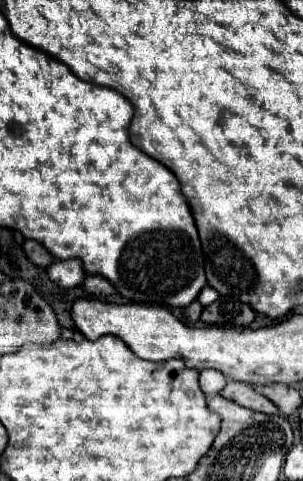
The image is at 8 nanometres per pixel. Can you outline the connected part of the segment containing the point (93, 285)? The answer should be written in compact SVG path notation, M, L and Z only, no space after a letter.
M87 276L83 286L85 286L85 292L91 296L109 296L109 294L117 292L115 286L103 276Z

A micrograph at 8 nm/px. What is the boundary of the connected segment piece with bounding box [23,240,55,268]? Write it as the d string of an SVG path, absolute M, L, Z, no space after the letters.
M27 240L27 242L23 244L23 250L25 250L27 258L29 258L33 264L43 266L43 268L47 268L47 266L55 260L55 258L47 252L47 248L45 248L43 244L37 244L35 240Z

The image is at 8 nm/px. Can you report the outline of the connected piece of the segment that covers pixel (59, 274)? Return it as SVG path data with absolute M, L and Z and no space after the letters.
M73 258L73 260L55 260L47 268L47 274L61 288L79 286L83 282L83 278L85 278L83 262L79 258Z

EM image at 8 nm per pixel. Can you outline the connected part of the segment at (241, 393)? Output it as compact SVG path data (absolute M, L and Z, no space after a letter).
M229 382L223 392L225 398L249 408L249 410L257 410L257 412L265 412L265 414L277 414L279 410L275 408L275 404L271 404L263 394L255 392L251 388L251 384L243 384L243 382Z

